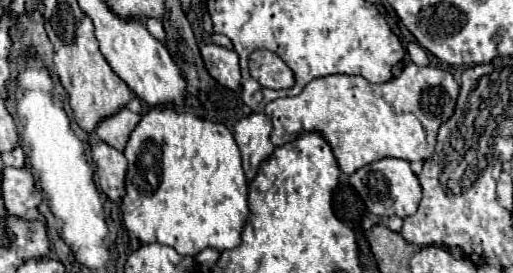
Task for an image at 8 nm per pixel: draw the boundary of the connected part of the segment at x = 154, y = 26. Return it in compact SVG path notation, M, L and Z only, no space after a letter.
M145 19L145 27L147 27L147 31L149 31L157 41L165 43L165 31L163 31L161 21L157 21L157 19Z

